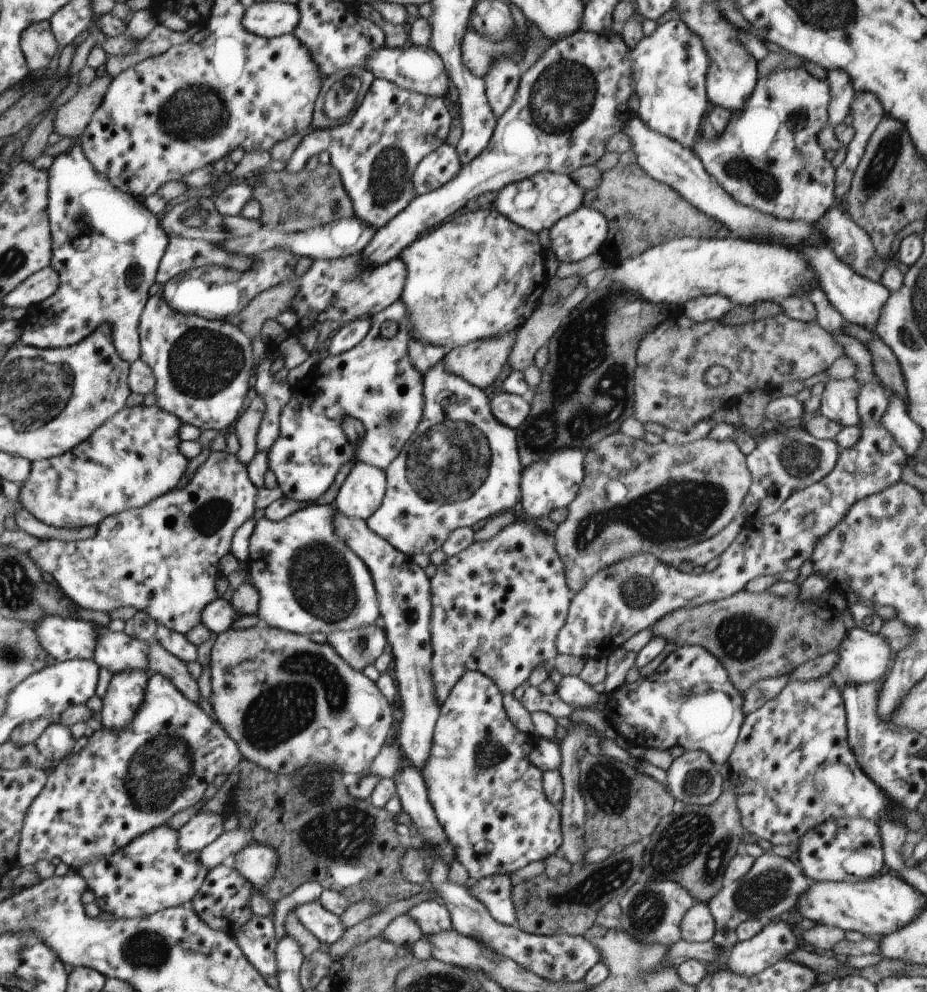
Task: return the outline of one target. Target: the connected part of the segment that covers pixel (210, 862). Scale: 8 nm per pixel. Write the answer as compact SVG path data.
M237 827L224 832L217 840L200 851L198 862L210 870L220 864L229 863L242 848L246 848L249 844L248 832L244 828Z

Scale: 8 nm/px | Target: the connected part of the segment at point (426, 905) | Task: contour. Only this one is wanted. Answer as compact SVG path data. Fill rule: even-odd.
M439 899L430 902L423 901L410 908L406 914L420 926L423 935L453 930L450 914Z

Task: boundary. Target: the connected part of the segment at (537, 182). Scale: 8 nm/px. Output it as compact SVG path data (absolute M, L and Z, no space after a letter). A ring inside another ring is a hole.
M538 172L534 177L524 178L498 190L496 199L492 202L492 209L506 216L516 226L538 233L544 229L549 230L558 220L583 207L583 200L587 195L589 193L582 190L568 175Z

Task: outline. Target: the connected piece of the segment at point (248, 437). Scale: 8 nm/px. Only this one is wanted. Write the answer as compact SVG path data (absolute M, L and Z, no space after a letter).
M251 394L243 413L234 424L236 436L240 440L240 450L238 450L236 458L244 466L247 466L257 454L256 434L258 434L262 418L264 418L264 410L266 410L264 400L256 394Z

